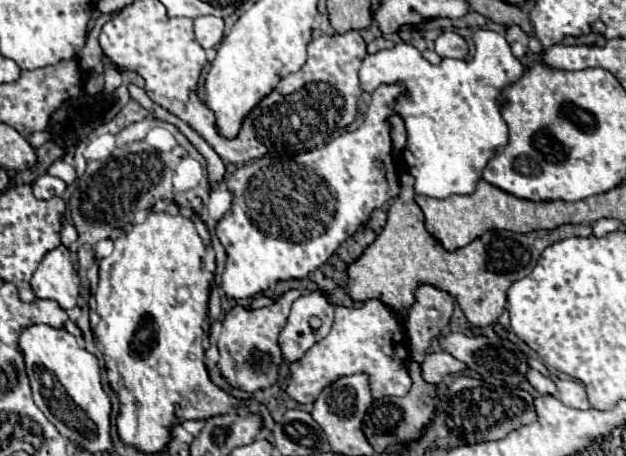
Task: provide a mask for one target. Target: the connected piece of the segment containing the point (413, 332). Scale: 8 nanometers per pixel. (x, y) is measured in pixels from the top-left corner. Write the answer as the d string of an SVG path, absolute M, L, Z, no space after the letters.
M418 285L414 303L408 307L408 337L412 345L412 359L422 363L430 343L444 331L452 317L454 299L450 293L434 285Z

